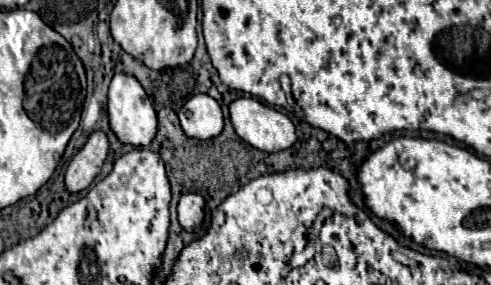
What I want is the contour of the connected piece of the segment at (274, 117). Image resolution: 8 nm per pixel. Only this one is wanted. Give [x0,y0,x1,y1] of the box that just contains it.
[230,97,296,153]

